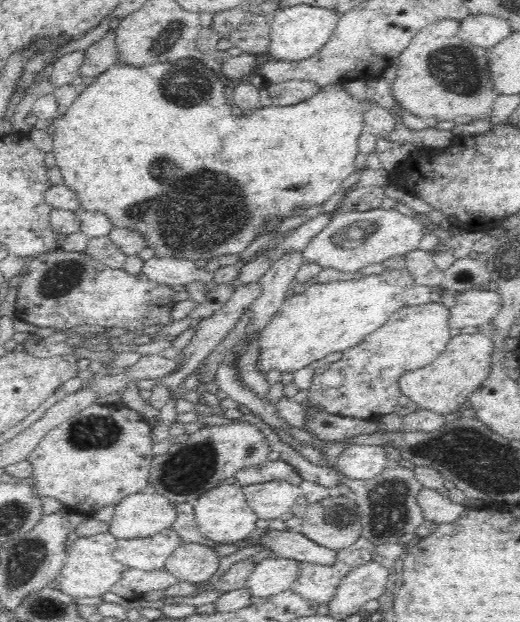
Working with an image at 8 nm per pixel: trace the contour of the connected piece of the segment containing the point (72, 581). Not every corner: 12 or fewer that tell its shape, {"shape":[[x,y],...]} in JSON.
{"shape":[[110,532],[75,540],[56,578],[77,599],[124,576]]}

